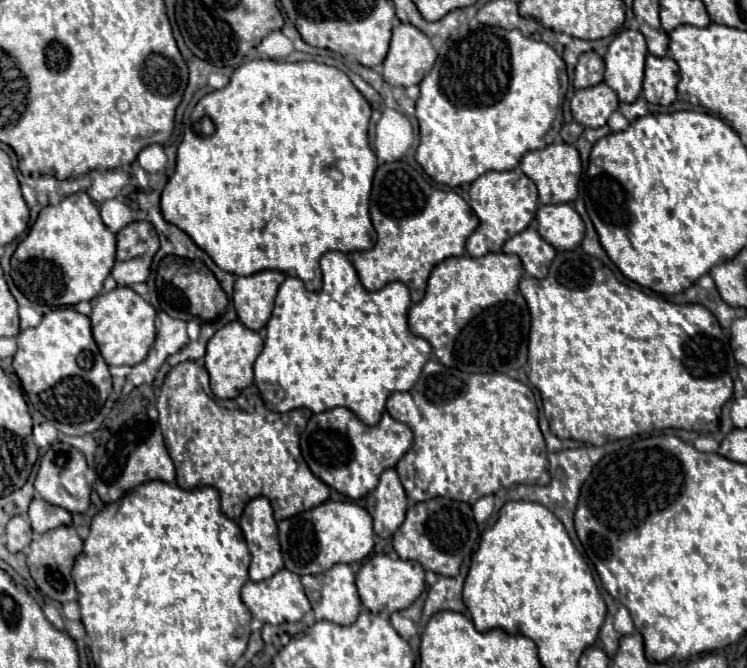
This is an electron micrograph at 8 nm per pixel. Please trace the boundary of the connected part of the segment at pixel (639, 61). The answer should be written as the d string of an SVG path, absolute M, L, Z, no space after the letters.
M640 31L618 33L604 55L604 83L616 91L624 103L634 103L642 91L646 59L646 39Z

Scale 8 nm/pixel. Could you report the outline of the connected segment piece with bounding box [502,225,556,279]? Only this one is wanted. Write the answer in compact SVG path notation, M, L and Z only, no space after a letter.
M530 225L528 229L524 229L522 233L510 237L504 247L502 247L504 253L514 253L520 257L522 261L522 267L528 275L536 277L536 279L542 279L546 277L546 271L556 255L554 247L550 243L546 243L534 225Z

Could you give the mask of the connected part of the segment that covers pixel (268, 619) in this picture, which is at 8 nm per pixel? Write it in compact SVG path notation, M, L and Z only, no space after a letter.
M280 569L276 575L264 581L246 581L242 587L242 601L252 611L256 619L270 625L280 625L286 621L300 621L310 611L310 601L300 583L300 575Z

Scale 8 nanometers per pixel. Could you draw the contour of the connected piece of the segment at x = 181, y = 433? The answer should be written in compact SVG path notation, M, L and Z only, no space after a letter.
M182 361L172 367L160 387L156 403L160 413L158 423L168 447L168 453L176 467L176 483L182 489L194 489L196 485L212 485L220 491L220 505L226 517L238 521L242 507L254 497L268 497L274 509L276 521L288 519L298 511L306 511L324 503L330 495L330 487L312 475L300 453L300 423L310 417L308 409L294 409L288 413L274 413L264 407L258 389L246 387L236 399L218 399L208 385L208 371L196 361Z

